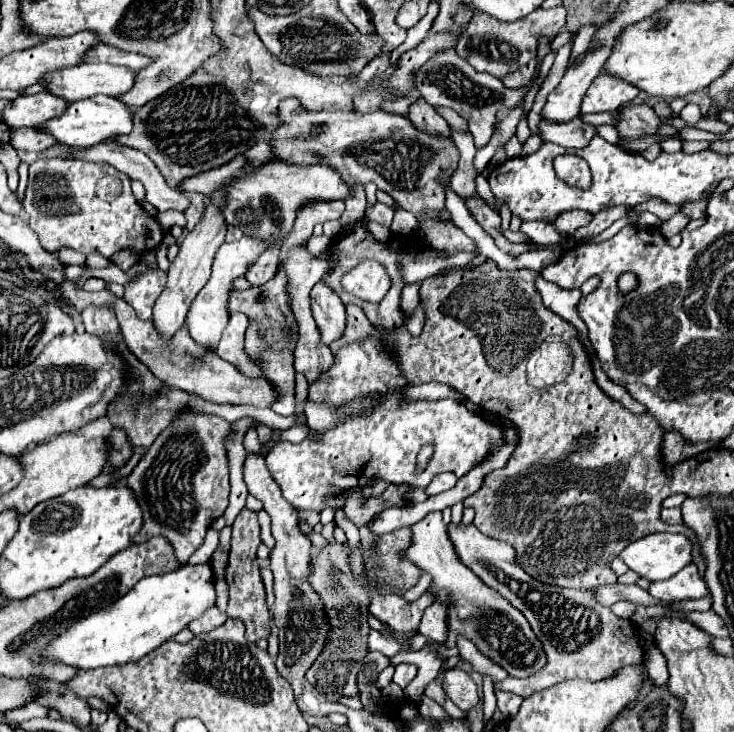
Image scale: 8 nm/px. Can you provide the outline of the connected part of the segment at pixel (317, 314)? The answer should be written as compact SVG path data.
M321 281L315 283L315 287L311 291L311 311L313 311L313 319L319 327L321 341L325 345L331 345L333 341L337 341L343 335L345 323L347 323L345 305Z

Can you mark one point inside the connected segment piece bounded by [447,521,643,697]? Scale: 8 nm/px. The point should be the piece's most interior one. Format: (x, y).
(582, 640)

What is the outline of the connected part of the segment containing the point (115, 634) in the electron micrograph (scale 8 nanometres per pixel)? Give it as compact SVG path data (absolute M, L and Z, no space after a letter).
M207 563L183 565L165 575L149 575L109 607L77 621L69 631L65 631L65 635L49 643L43 657L81 669L133 663L157 649L161 643L173 639L193 619L199 619L205 611L213 609L215 603L215 577Z

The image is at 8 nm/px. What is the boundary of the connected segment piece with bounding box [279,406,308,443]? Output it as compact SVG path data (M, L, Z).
M296 406L294 415L299 417L299 423L289 429L283 430L279 441L288 440L292 443L300 443L307 437L308 427L306 425L304 406Z

